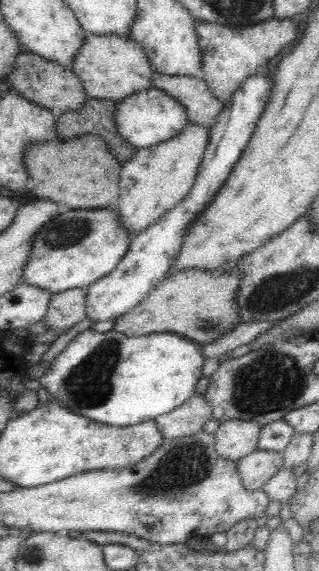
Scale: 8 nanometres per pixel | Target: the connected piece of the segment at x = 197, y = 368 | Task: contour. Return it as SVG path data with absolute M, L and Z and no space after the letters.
M83 331L49 362L49 367L37 379L43 399L51 399L87 419L109 426L132 426L153 420L158 415L173 411L194 395L195 384L201 376L205 358L199 352L198 343L175 333L153 333L141 336L125 336L117 331L95 333Z

